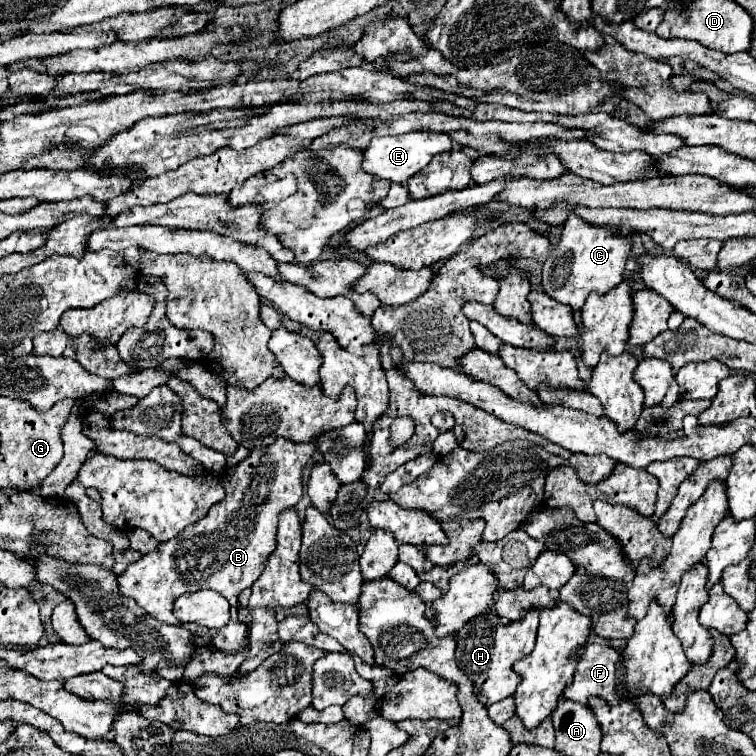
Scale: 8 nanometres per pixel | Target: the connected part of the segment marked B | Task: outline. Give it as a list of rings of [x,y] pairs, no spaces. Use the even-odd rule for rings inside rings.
[[[276,438],[270,446],[252,448],[238,466],[226,470],[222,480],[226,500],[214,504],[202,520],[186,526],[174,540],[160,542],[156,550],[144,554],[138,562],[132,562],[122,574],[118,574],[120,594],[132,598],[152,618],[166,624],[180,624],[222,652],[236,654],[246,648],[248,630],[236,618],[238,594],[260,576],[266,556],[274,550],[278,514],[296,506],[300,500],[304,490],[302,472],[314,452],[314,442],[292,442],[286,438]],[[204,588],[220,592],[232,606],[232,622],[222,630],[182,624],[176,616],[172,616],[172,606],[178,596]]]

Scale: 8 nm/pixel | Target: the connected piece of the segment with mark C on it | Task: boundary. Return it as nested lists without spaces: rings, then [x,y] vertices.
[[[570,214],[560,244],[552,250],[542,268],[542,288],[552,298],[558,298],[562,304],[580,310],[590,292],[606,294],[606,290],[618,286],[624,278],[624,268],[632,252],[634,234],[618,236],[618,228],[604,228],[582,220],[576,214]]]

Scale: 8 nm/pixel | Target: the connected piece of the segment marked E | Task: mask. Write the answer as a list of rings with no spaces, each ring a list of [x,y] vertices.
[[[418,130],[418,132],[398,134],[398,136],[382,136],[382,138],[374,138],[370,142],[370,148],[366,148],[364,170],[376,178],[386,178],[390,182],[402,184],[408,178],[412,178],[416,172],[420,172],[436,154],[450,152],[452,148],[454,148],[454,140],[446,132]]]

